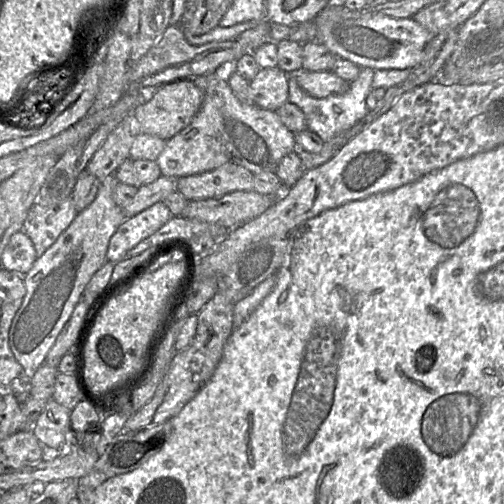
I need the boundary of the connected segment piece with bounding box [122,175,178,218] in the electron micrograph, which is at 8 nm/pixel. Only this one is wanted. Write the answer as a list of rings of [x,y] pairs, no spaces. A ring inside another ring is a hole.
[[[161,175],[152,183],[141,185],[128,206],[122,208],[125,218],[132,217],[177,191],[177,179]]]

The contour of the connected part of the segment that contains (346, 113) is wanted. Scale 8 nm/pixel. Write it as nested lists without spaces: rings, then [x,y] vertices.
[[[361,68],[358,78],[350,83],[349,90],[340,95],[326,98],[315,98],[305,92],[297,83],[296,75],[289,74],[289,101],[297,105],[305,114],[307,127],[316,133],[324,142],[350,129],[368,114],[366,98],[372,88],[391,88],[404,82],[410,74],[410,69],[380,69]]]

